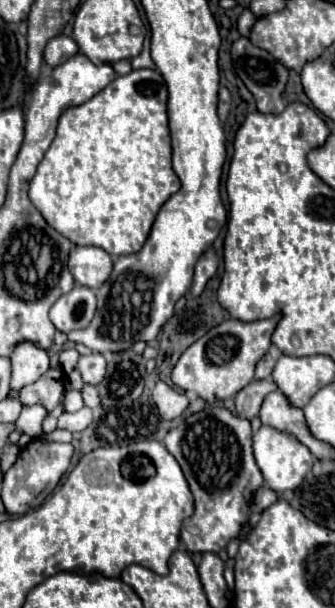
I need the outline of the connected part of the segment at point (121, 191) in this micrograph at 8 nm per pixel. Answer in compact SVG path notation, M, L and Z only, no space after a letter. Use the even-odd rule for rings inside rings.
M131 70L125 76L117 76L91 100L61 114L57 136L31 180L29 198L49 226L73 244L99 246L111 256L121 256L141 250L159 208L179 186L179 178L171 168L167 86L157 70Z

